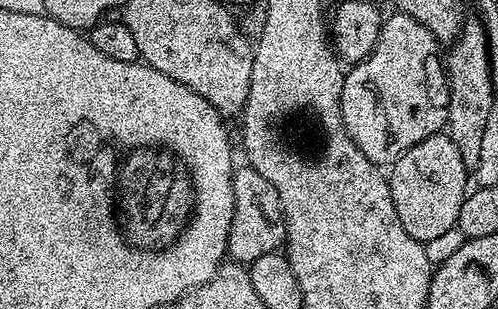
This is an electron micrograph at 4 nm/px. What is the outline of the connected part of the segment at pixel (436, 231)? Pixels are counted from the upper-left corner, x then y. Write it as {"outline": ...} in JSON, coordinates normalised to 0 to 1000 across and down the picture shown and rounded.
{"outline":[[[884,424],[861,437],[861,450],[845,450],[821,489],[813,489],[789,524],[781,547],[789,670],[797,670],[797,709],[805,709],[805,735],[829,761],[829,773],[851,786],[882,780],[904,741],[912,744],[922,722],[926,657],[934,657],[942,621],[942,537],[926,515],[926,489],[918,489],[918,463]]]}

